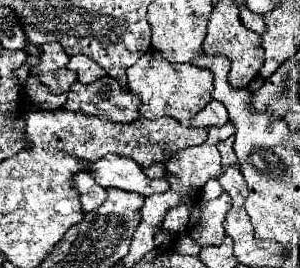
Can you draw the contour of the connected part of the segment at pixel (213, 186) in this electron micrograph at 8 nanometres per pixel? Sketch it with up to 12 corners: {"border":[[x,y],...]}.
{"border":[[210,179],[204,185],[202,197],[214,199],[224,193],[216,179]]}

